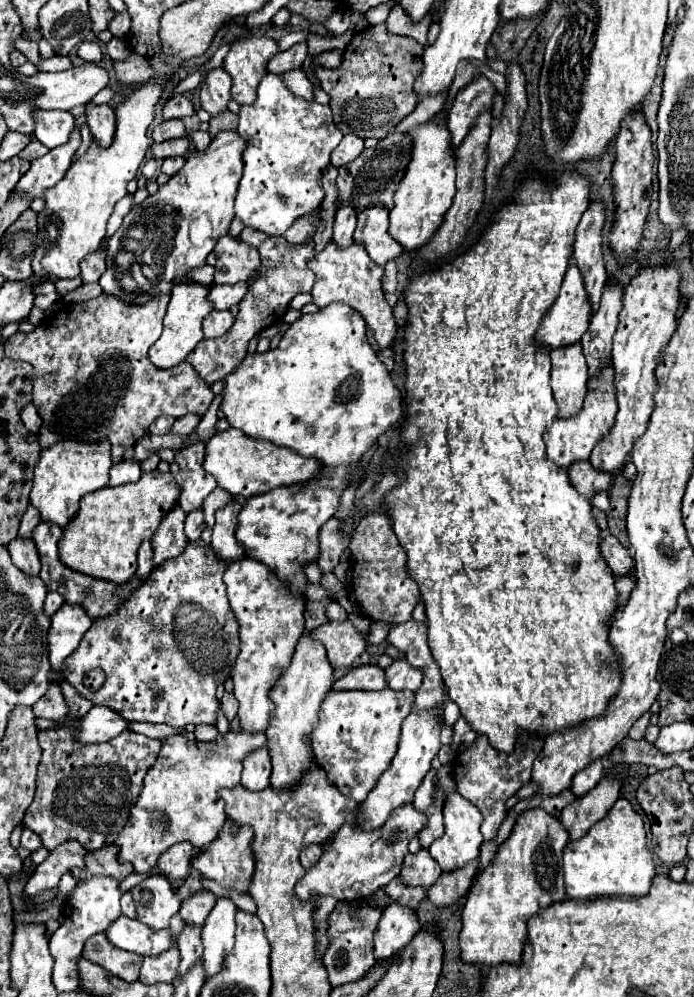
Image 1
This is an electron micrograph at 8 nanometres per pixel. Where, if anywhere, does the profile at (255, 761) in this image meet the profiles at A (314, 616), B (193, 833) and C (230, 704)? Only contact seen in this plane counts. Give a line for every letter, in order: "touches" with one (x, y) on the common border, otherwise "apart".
A: touches (271, 764)
B: touches (244, 757)
C: apart

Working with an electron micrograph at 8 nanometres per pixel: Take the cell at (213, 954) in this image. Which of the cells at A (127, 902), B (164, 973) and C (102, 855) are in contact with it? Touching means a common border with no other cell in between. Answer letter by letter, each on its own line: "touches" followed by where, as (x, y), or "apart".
A: apart
B: apart
C: apart

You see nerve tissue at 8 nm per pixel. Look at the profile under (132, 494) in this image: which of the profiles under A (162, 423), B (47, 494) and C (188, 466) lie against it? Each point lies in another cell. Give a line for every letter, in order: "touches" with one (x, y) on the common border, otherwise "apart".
A: apart
B: touches (79, 503)
C: touches (176, 485)

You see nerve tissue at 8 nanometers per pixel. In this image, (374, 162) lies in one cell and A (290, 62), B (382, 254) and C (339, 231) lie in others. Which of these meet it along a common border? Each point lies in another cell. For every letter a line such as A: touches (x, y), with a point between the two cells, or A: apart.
A: apart
B: touches (373, 203)
C: touches (350, 203)

